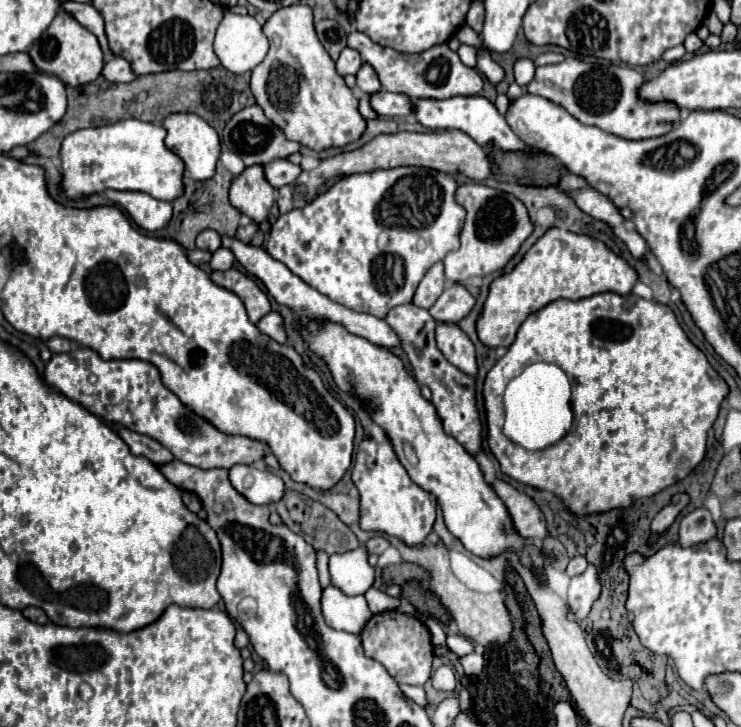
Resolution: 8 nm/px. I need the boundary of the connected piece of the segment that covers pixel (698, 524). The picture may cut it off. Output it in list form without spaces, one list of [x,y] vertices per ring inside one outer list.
[[[704,507],[690,511],[680,521],[680,539],[678,539],[678,543],[684,545],[684,547],[704,543],[704,541],[710,541],[714,537],[716,537],[716,525],[712,521],[710,511],[704,509]]]

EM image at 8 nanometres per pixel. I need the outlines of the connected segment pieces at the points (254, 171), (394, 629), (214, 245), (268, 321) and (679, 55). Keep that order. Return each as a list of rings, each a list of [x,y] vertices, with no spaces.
[[[250,165],[230,183],[230,203],[252,221],[264,221],[276,189],[268,183],[262,165]]]
[[[398,611],[378,613],[368,621],[360,637],[362,637],[364,653],[370,659],[382,663],[398,683],[424,685],[430,679],[430,659],[434,659],[434,651],[430,643],[430,631],[420,619],[408,617]]]
[[[206,229],[202,231],[198,237],[196,237],[196,247],[198,249],[206,249],[206,251],[216,251],[220,247],[220,235],[212,229]]]
[[[278,313],[264,315],[258,321],[258,329],[260,329],[260,333],[268,335],[276,343],[286,343],[286,333],[284,333],[284,325],[282,325],[282,317]]]
[[[681,44],[667,49],[663,53],[662,59],[667,63],[674,63],[679,60],[682,60],[685,55],[686,55],[685,47]]]

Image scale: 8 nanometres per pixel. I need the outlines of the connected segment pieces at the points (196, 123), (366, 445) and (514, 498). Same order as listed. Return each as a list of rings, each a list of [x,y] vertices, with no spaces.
[[[172,113],[162,121],[162,127],[166,129],[166,147],[184,161],[184,177],[194,181],[210,179],[220,155],[218,133],[194,113]]]
[[[364,439],[360,443],[352,481],[360,493],[360,529],[398,537],[408,547],[426,543],[436,521],[436,507],[430,499],[432,495],[410,479],[390,441],[376,443],[374,439]]]
[[[496,481],[494,491],[500,495],[504,505],[508,507],[514,529],[524,539],[540,539],[540,541],[546,539],[546,535],[548,535],[546,519],[530,497],[526,497],[524,493],[518,493],[512,485],[508,485],[504,481]]]

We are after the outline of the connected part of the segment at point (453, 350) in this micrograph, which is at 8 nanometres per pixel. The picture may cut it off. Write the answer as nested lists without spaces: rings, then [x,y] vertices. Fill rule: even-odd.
[[[440,323],[436,327],[436,341],[438,341],[438,349],[452,365],[456,365],[460,371],[472,377],[476,375],[478,367],[476,367],[474,345],[458,325]]]

